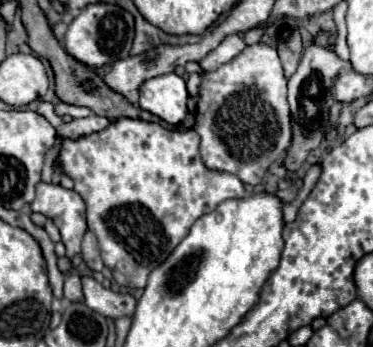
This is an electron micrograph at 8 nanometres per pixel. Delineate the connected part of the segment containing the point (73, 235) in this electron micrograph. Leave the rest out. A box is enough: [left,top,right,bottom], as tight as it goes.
[31,182,87,258]

